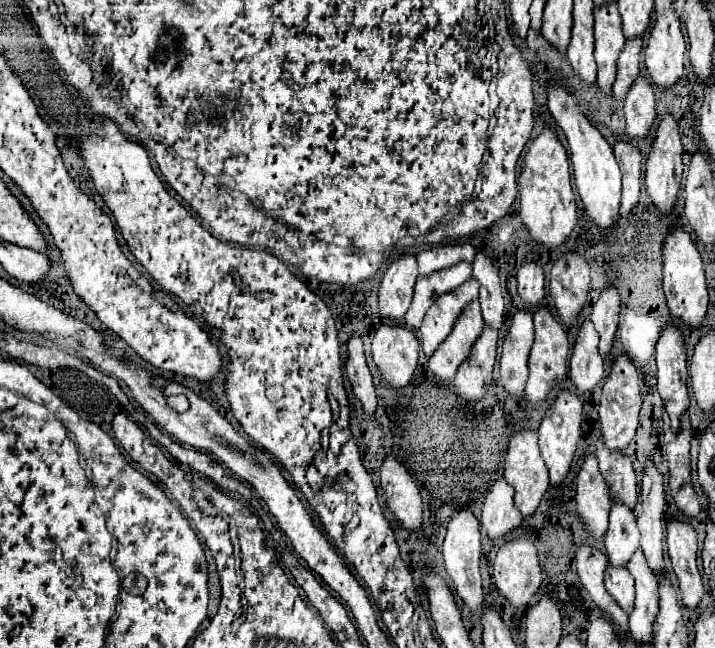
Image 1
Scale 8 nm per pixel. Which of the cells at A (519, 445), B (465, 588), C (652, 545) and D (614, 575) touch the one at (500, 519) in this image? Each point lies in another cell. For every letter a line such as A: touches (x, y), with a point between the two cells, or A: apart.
A: touches (513, 497)
B: touches (480, 530)
C: apart
D: apart

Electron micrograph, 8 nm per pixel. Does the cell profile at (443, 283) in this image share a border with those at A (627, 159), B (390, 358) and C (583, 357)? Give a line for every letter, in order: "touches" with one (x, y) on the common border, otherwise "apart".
A: apart
B: touches (409, 328)
C: apart

